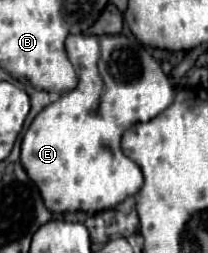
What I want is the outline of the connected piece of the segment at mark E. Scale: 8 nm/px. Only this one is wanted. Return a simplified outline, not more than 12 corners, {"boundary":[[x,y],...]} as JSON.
{"boundary":[[68,35],[78,85],[22,167],[52,213],[142,187],[123,133],[174,101],[134,37]]}

